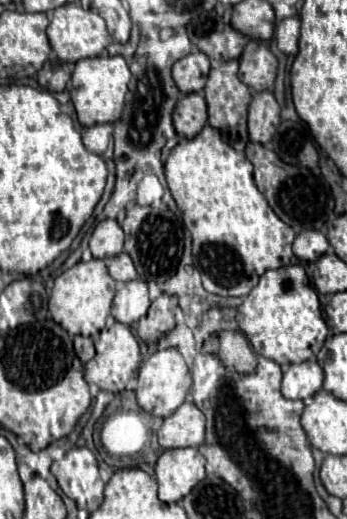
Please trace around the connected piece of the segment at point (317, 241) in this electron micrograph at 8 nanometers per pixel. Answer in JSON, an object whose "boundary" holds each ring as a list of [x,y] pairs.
{"boundary":[[[301,231],[293,241],[293,253],[301,261],[317,261],[321,255],[325,255],[329,249],[327,237],[319,231]]]}

